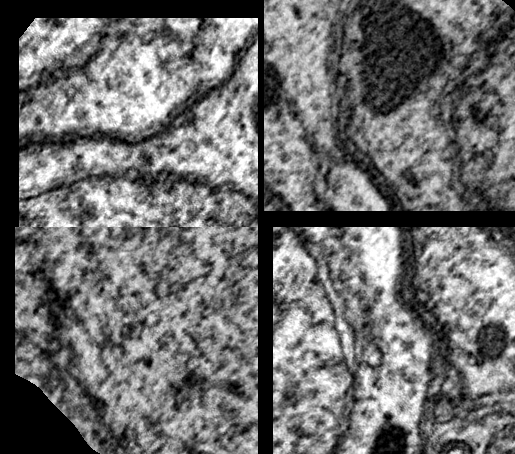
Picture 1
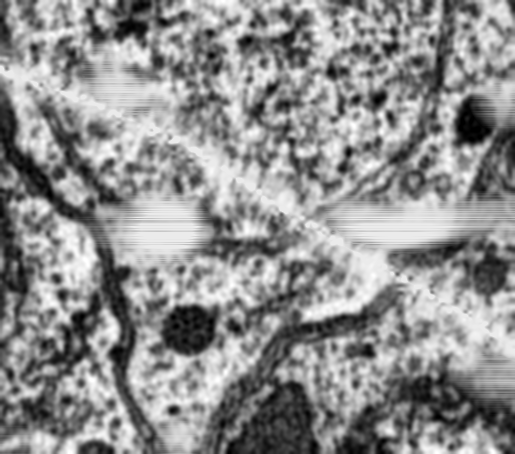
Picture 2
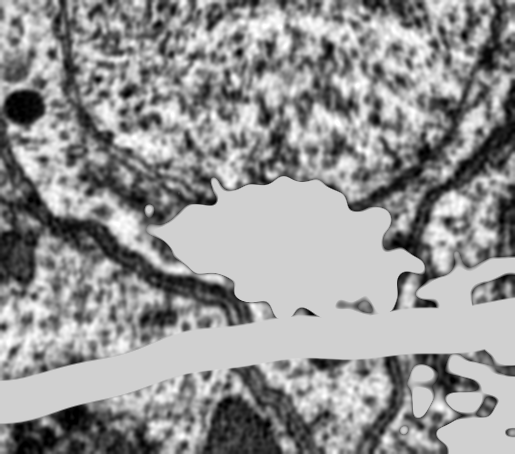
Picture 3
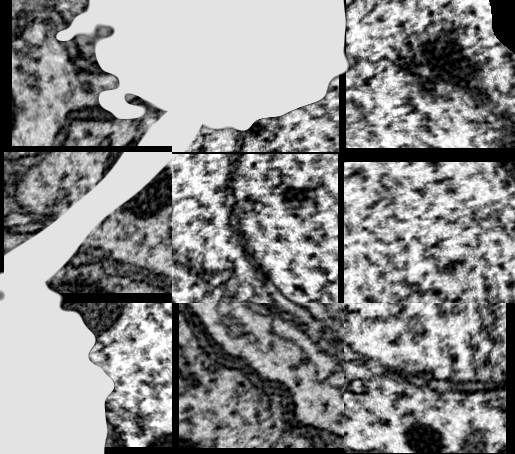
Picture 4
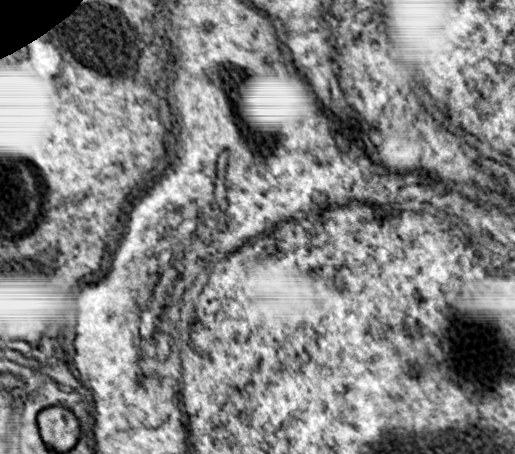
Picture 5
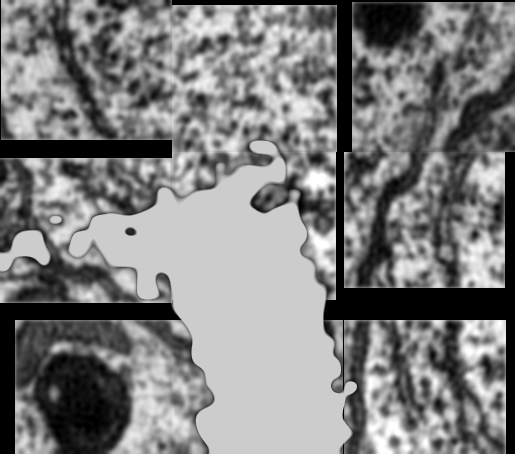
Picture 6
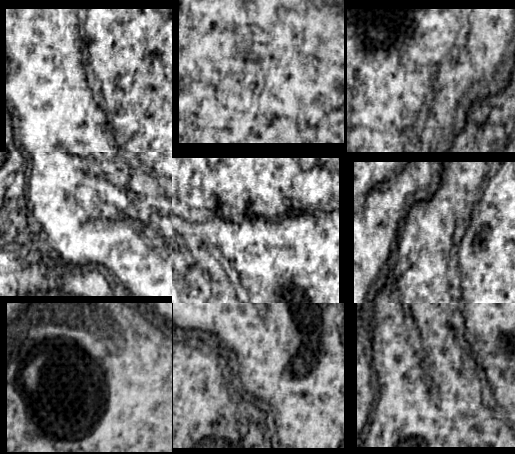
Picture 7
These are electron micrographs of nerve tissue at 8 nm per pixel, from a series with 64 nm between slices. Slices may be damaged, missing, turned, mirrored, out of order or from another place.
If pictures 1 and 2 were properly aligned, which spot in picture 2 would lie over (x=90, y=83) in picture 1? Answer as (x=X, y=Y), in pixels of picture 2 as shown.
(x=21, y=235)

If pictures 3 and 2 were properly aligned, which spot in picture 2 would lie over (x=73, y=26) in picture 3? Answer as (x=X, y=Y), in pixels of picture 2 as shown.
(x=434, y=24)

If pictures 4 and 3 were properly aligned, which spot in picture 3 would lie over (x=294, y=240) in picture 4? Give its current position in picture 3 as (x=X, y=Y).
(x=242, y=170)

